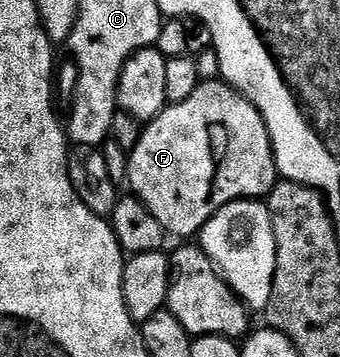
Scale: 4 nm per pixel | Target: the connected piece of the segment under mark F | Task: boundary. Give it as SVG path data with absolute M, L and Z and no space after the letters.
M221 78L201 81L184 102L167 106L143 127L140 142L128 153L129 191L171 237L197 237L224 206L237 200L265 198L279 179L274 147L260 110Z

